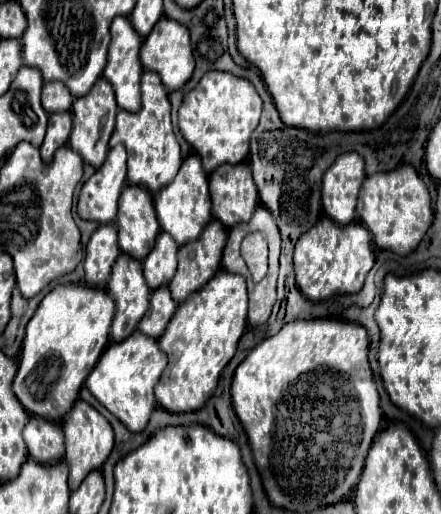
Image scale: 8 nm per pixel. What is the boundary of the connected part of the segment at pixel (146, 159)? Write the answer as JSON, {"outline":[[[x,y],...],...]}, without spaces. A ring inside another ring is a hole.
{"outline":[[[156,72],[142,74],[142,108],[136,114],[120,110],[116,116],[116,128],[110,138],[110,148],[124,144],[128,152],[128,182],[134,186],[144,186],[152,194],[158,194],[182,166],[180,144],[174,138],[170,124],[170,102],[168,92],[160,82]]]}

